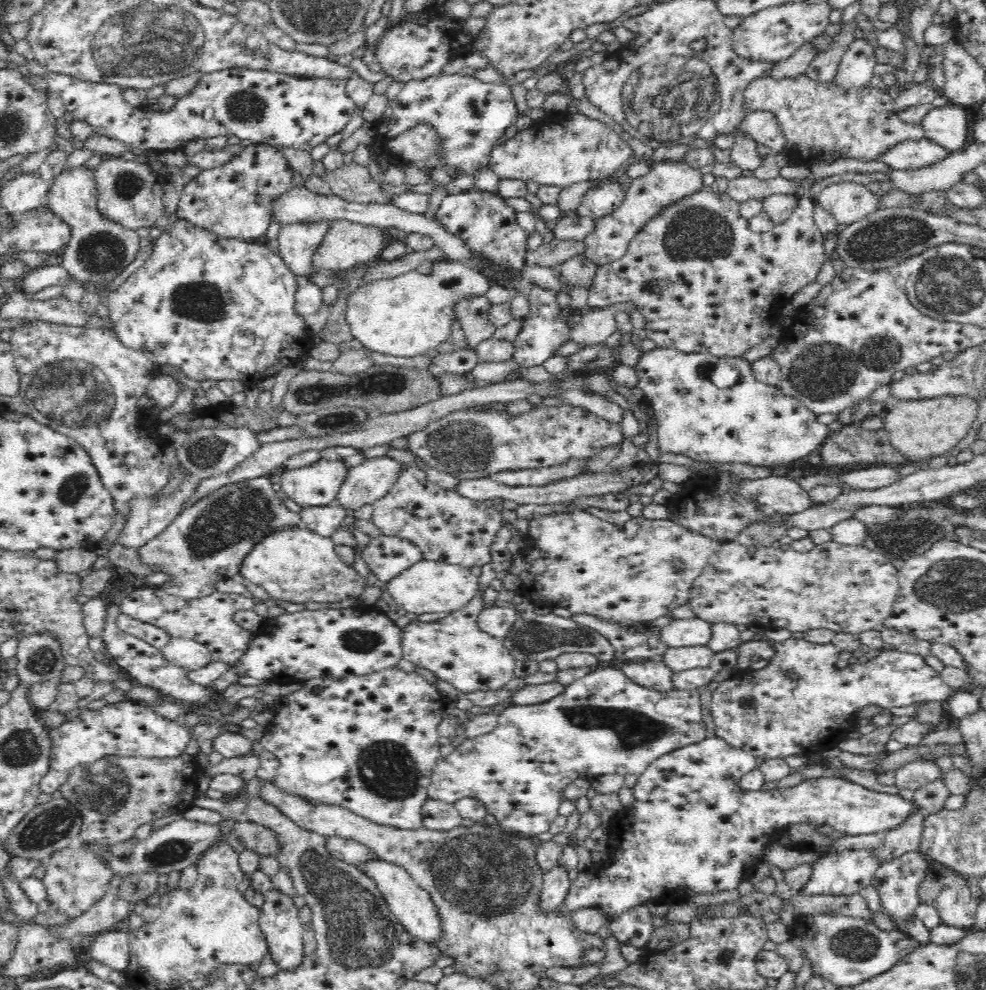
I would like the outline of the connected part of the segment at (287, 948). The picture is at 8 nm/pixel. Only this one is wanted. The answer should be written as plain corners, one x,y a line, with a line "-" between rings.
274,888
264,894
265,902
261,906
259,926
265,935
267,952
280,971
298,968
305,957
303,943
303,927
298,921
299,909
294,905
292,897

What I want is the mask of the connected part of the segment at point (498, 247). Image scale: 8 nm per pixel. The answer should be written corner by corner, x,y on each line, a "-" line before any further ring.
477,188
453,190
442,200
435,218
450,234
462,240
470,253
479,257
480,271
488,277
490,286
514,286
522,278
529,234
517,223
515,210
506,206
498,193

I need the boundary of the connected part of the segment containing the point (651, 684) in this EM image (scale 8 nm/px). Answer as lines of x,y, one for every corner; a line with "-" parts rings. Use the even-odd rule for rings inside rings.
652,659
642,662
620,663
620,669
628,678
646,688
657,690
661,693
675,689
673,685
673,672
662,661

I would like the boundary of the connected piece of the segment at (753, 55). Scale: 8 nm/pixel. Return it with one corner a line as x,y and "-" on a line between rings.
806,1
785,2
778,3
777,5
768,8
763,8
757,13
741,18
740,24
733,28
733,49
738,53
738,56
741,56
742,58
752,59
755,61
775,63
784,60
785,58
790,58
790,56
792,56
803,44
806,44
807,42
814,40
814,38
818,38
818,36
822,36
822,34
825,34
824,30
826,30
826,26
830,24
830,20
828,19
828,16
830,16
830,10
832,10
832,6
830,6
828,1
813,3
809,3

